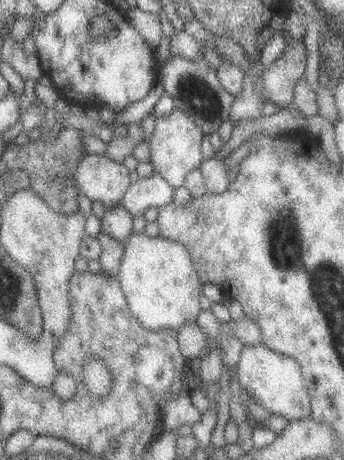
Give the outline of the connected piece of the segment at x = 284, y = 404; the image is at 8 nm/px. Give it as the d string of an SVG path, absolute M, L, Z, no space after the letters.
M261 344L244 346L234 367L241 389L249 393L268 413L288 422L301 420L309 415L308 392L298 364L290 357L274 353Z

